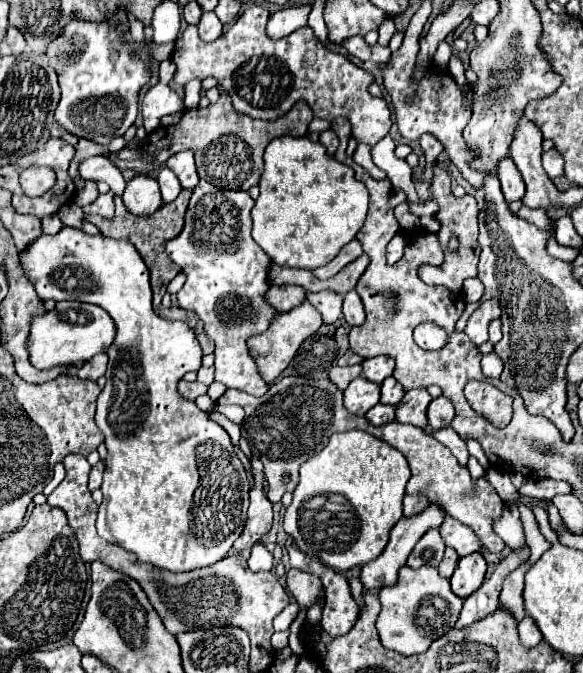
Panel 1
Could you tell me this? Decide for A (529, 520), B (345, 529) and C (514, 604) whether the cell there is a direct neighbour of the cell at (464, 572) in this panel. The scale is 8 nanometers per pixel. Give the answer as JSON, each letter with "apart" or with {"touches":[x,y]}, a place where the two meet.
{"A":"apart","B":"apart","C":"apart"}

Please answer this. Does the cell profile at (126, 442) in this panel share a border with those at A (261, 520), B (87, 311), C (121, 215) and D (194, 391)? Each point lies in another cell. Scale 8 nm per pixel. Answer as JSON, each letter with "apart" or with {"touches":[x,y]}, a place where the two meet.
{"A":{"touches":[239,535]},"B":{"touches":[103,309]},"C":{"touches":[137,251]},"D":{"touches":[181,394]}}

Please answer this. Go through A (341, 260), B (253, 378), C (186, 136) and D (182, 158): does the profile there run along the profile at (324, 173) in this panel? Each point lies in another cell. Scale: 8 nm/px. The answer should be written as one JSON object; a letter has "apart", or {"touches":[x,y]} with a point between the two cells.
{"A":{"touches":[335,256]},"B":{"touches":[253,236]},"C":{"touches":[267,146]},"D":"apart"}

